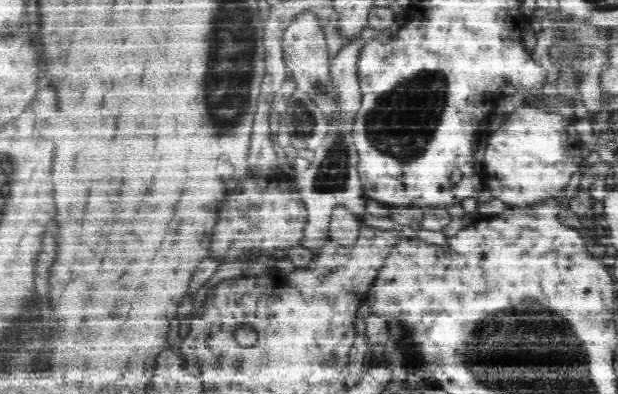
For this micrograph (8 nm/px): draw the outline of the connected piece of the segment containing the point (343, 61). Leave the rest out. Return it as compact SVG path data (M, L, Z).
M361 36L346 37L342 49L333 58L332 76L341 96L343 114L354 118L362 104L358 61L365 40Z

